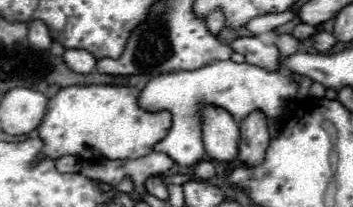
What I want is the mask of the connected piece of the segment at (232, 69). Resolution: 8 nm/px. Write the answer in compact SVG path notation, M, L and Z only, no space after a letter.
M216 60L216 62L210 62L202 68L196 68L196 70L180 70L180 72L168 72L164 74L155 75L140 92L138 96L138 104L148 110L148 112L160 112L160 110L166 110L172 114L172 126L168 130L168 134L156 142L154 146L154 152L164 152L168 154L178 166L186 166L186 168L192 168L196 166L202 158L204 158L204 144L202 144L202 118L200 118L200 110L204 106L216 106L216 108L224 108L226 112L232 114L232 118L236 122L242 122L250 112L254 110L260 110L268 120L280 120L282 116L288 114L288 104L294 100L294 96L298 94L298 88L290 88L290 82L292 78L284 72L268 72L268 70L262 70L260 66L252 66L248 62L242 62L242 64L236 64L232 60Z

